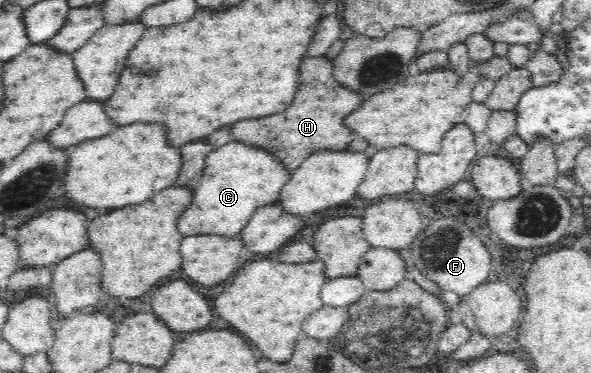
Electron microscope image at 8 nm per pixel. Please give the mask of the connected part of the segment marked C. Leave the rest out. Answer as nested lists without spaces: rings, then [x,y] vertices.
[[[231,140],[208,155],[200,184],[194,189],[192,202],[178,220],[178,232],[184,237],[198,234],[239,236],[258,208],[276,204],[282,188],[292,171],[283,166],[269,152],[256,146],[245,146]]]

